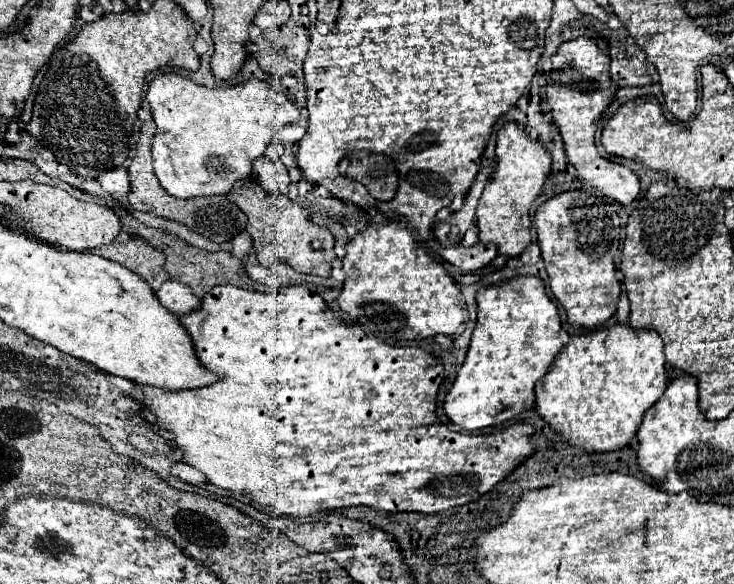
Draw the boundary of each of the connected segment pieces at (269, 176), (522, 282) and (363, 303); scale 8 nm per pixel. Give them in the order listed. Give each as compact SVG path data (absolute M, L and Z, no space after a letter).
M261 155L253 163L253 179L265 189L275 195L287 195L289 193L289 173L281 163L273 163L267 155Z
M521 275L477 293L477 325L465 363L445 397L445 413L453 425L475 431L495 427L535 407L535 383L549 371L563 349L561 319L539 277Z
M391 221L389 225L371 223L347 243L343 257L345 283L337 297L343 315L377 339L397 345L399 341L419 341L435 335L463 335L469 313L457 283L445 267L425 253L411 231Z

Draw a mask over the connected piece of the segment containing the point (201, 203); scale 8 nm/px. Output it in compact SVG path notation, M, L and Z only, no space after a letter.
M151 121L143 123L143 135L141 135L141 141L137 143L137 153L135 153L133 163L129 167L129 181L131 181L131 191L127 195L129 205L137 211L147 211L151 215L183 223L185 227L193 229L195 233L199 233L199 235L203 235L215 243L231 241L233 237L243 233L247 227L247 219L245 219L243 211L235 203L229 201L229 197L219 195L219 197L199 197L199 199L175 199L161 189L161 185L153 173L153 167L151 167L151 163L153 163L151 161L151 139L153 139L153 135L155 135L155 129L153 129Z

